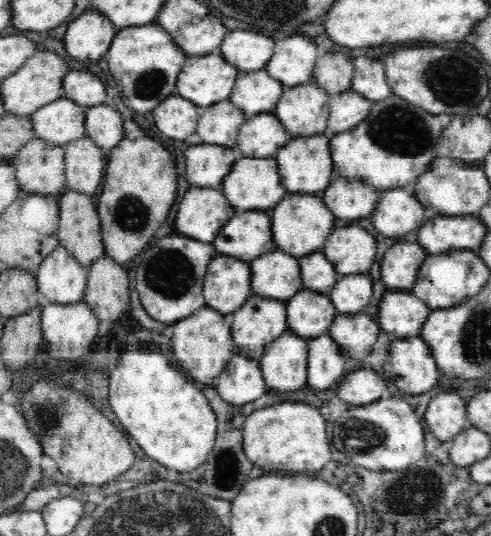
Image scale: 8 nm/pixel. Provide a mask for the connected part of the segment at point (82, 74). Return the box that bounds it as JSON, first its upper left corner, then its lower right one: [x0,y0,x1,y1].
[63,69,107,108]

